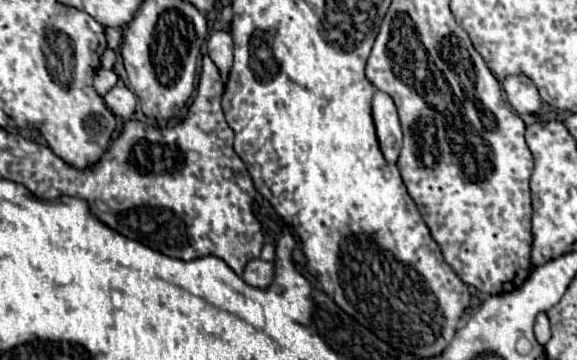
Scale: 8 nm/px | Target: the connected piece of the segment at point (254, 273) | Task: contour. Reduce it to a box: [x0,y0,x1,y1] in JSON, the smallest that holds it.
[243,259,275,289]

